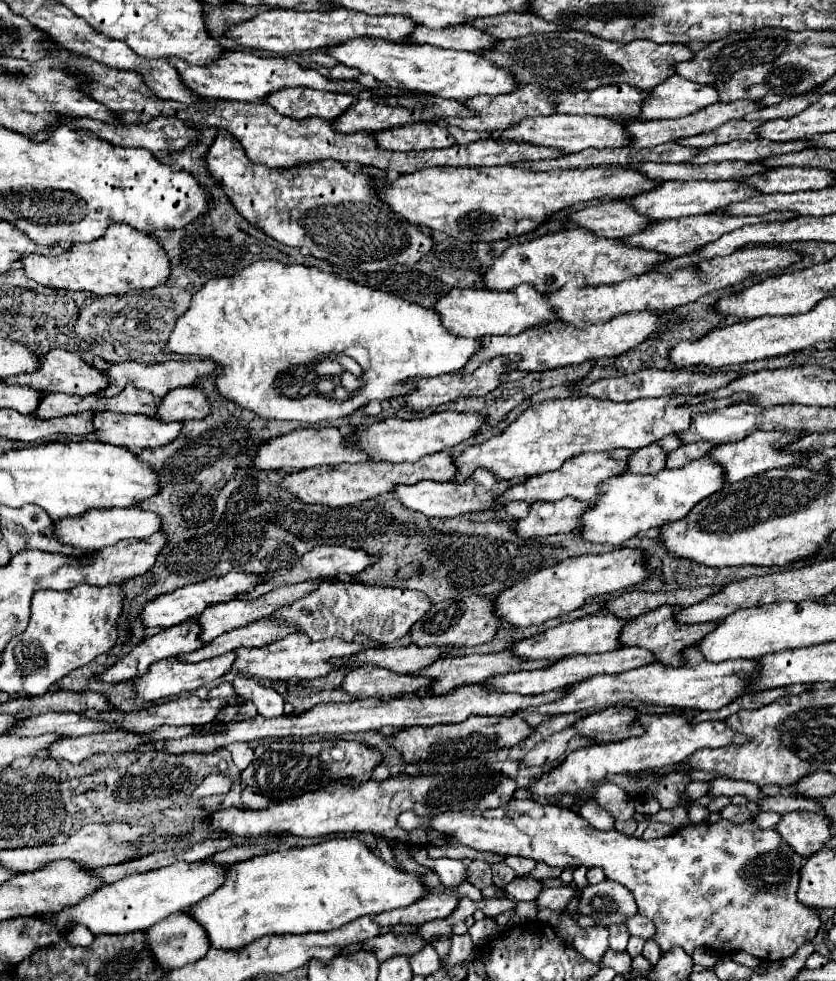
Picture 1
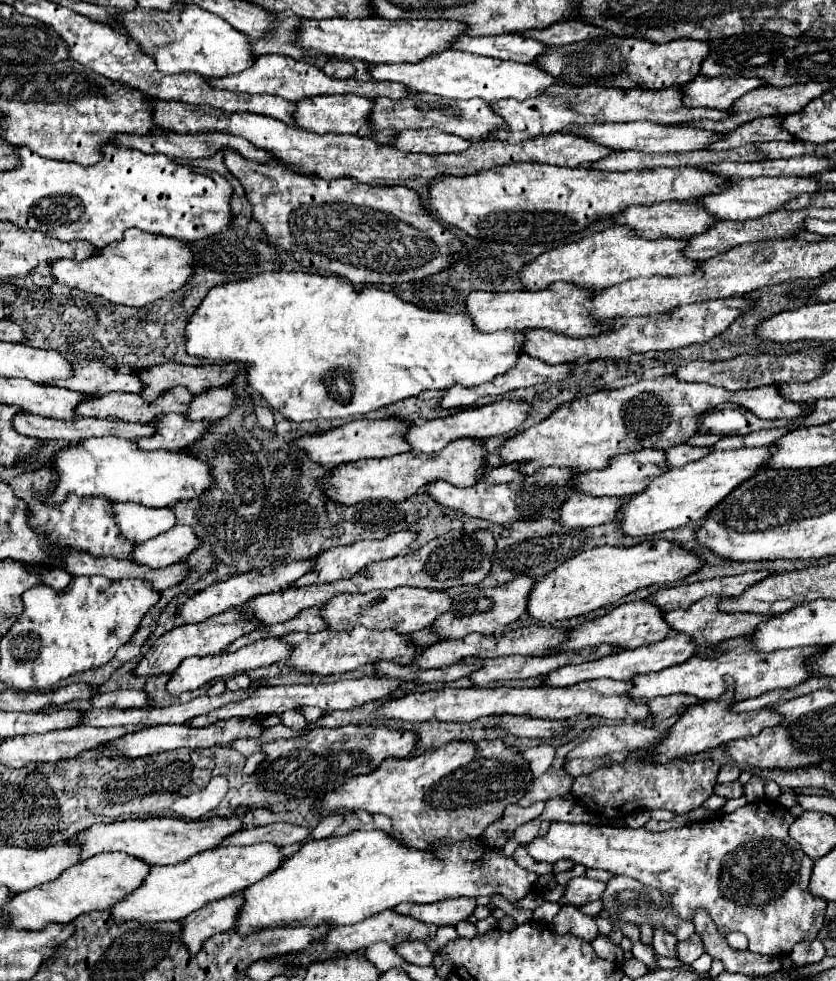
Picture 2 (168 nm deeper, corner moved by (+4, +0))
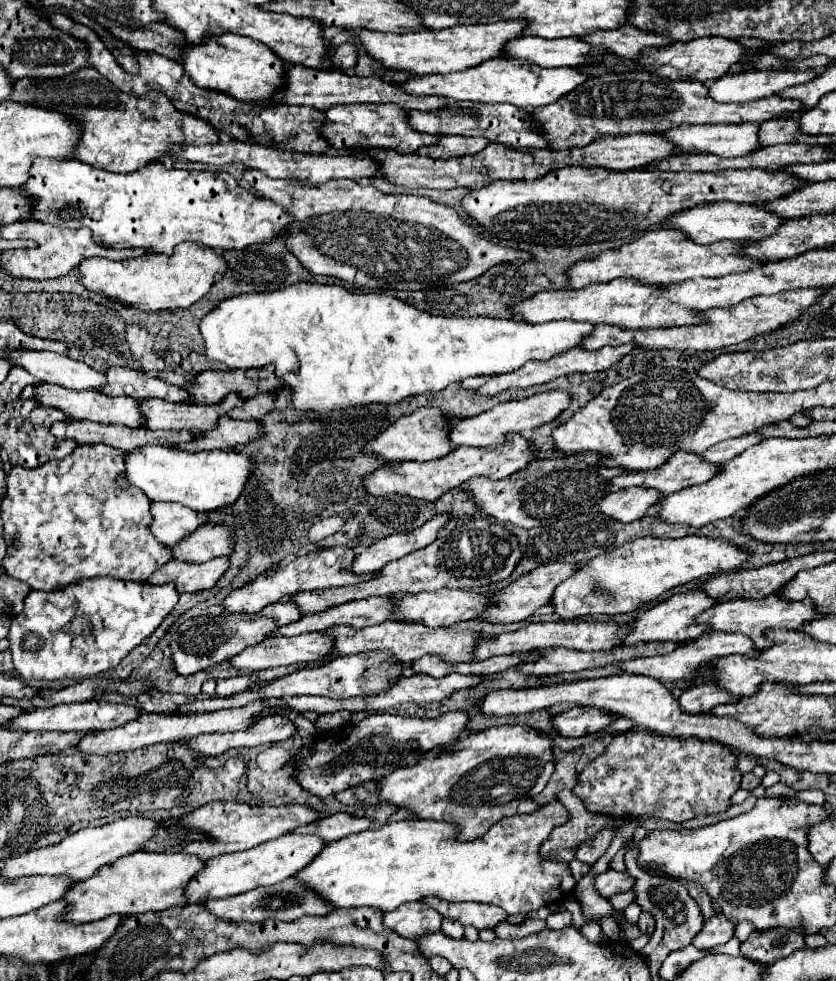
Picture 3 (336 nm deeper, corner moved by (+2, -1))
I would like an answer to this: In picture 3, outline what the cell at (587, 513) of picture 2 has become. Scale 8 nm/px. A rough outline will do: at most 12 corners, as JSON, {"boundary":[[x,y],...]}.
{"boundary":[[625,488],[599,500],[601,514],[619,522],[645,516],[659,492]]}

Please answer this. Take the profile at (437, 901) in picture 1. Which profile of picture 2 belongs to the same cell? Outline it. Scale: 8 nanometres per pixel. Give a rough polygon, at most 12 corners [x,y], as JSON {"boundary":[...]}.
{"boundary":[[465,899],[401,903],[393,911],[433,925],[467,921],[477,903]]}

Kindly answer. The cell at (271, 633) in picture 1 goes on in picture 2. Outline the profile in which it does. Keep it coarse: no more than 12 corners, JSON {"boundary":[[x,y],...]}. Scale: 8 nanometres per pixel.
{"boundary":[[321,607],[301,611],[285,623],[285,633],[325,629]]}

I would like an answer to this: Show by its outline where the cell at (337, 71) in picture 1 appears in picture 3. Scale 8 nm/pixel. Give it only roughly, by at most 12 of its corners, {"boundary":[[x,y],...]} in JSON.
{"boundary":[[355,44],[337,48],[331,64],[347,72],[357,62]]}

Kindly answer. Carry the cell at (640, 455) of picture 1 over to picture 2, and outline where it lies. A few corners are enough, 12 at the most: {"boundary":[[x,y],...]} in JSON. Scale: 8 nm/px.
{"boundary":[[679,445],[667,449],[667,463],[681,467],[699,461],[711,449]]}

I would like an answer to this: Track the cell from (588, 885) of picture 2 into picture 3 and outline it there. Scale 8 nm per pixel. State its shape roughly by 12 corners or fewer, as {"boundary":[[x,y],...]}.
{"boundary":[[607,870],[595,876],[595,890],[603,898],[627,892],[633,878]]}

